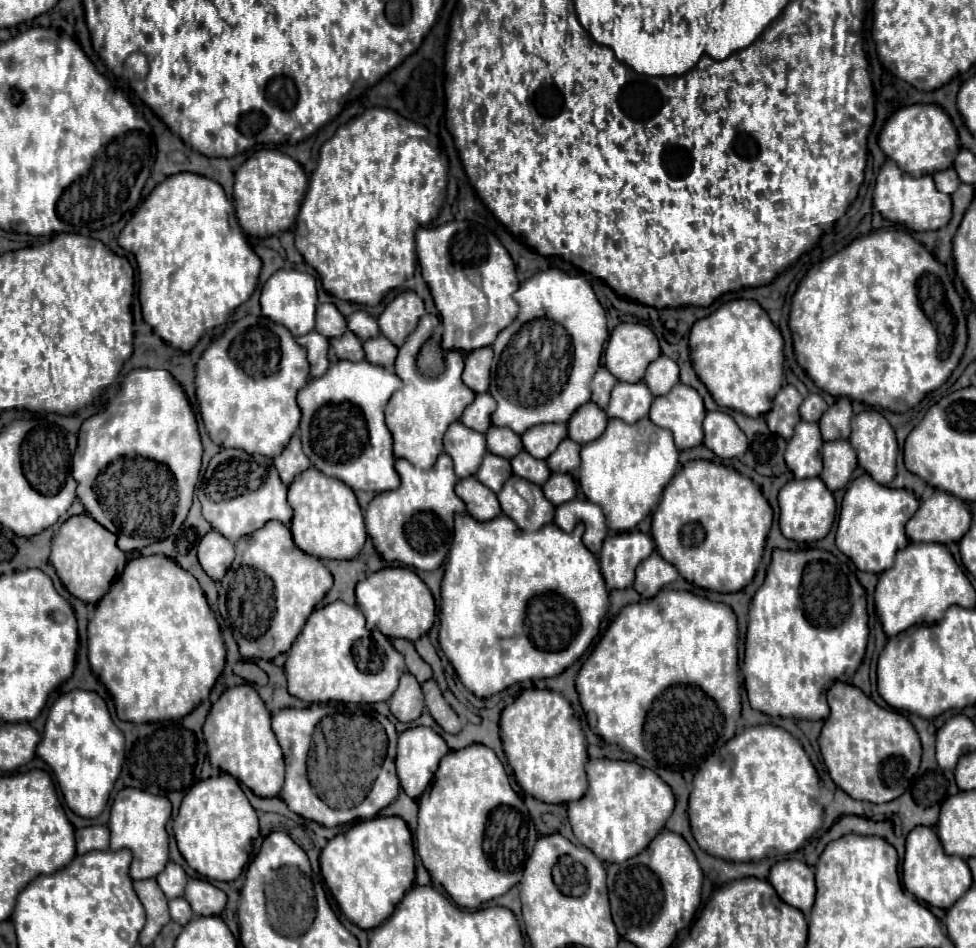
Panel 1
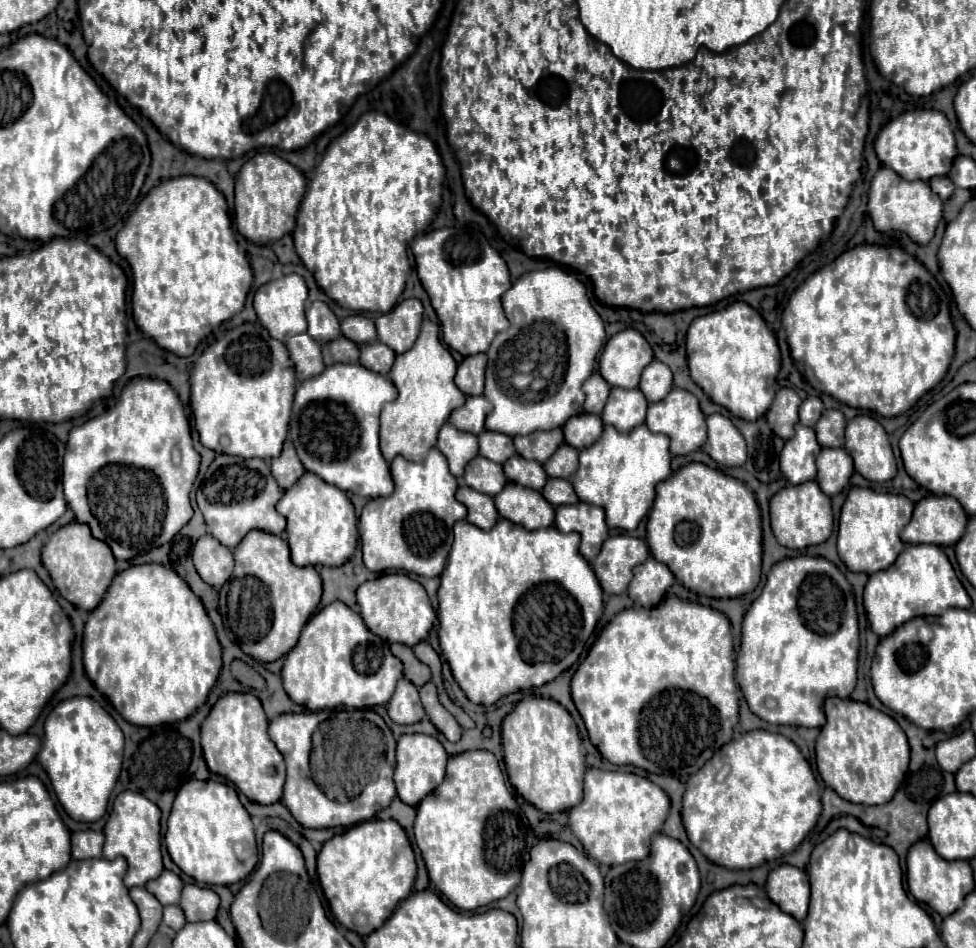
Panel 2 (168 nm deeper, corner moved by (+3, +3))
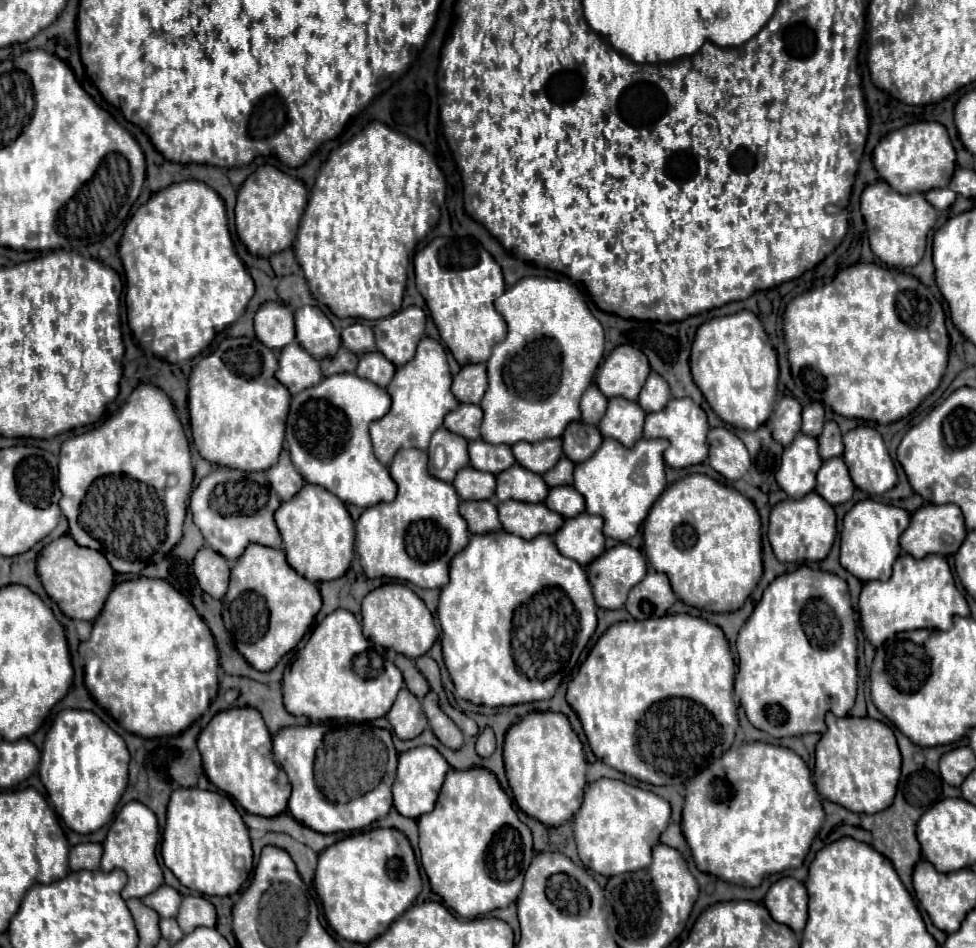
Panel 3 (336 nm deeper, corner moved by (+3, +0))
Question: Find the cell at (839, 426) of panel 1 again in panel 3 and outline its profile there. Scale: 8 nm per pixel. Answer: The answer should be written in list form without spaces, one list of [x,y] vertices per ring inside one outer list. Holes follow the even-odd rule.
[[[826,422],[822,434],[818,436],[818,446],[820,446],[820,456],[822,456],[822,460],[842,456],[842,452],[844,452],[842,434],[840,434],[836,422]]]

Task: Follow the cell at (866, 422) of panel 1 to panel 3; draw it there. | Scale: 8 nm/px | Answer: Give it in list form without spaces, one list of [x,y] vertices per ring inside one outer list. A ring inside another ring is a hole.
[[[858,426],[858,428],[850,430],[848,434],[844,434],[842,440],[844,440],[844,456],[842,458],[850,470],[850,478],[856,488],[860,488],[872,496],[880,496],[898,484],[898,474],[892,464],[892,458],[884,446],[882,436],[874,428]]]

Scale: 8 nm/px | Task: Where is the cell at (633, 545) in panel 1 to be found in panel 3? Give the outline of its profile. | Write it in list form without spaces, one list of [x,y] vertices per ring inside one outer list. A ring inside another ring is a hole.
[[[618,544],[610,550],[606,550],[600,558],[596,558],[588,570],[588,580],[592,586],[592,594],[596,600],[598,608],[606,610],[618,610],[624,606],[626,596],[634,584],[638,584],[646,576],[646,558],[642,556],[640,550],[628,546],[628,544]]]

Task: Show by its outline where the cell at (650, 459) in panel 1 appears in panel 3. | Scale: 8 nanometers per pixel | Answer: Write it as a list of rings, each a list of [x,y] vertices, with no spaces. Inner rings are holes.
[[[606,438],[588,462],[576,464],[574,488],[586,498],[586,512],[604,520],[604,536],[626,542],[638,532],[650,506],[666,488],[666,464],[662,458],[666,446],[668,442],[662,442],[662,438],[642,438],[632,448],[626,448],[620,442]]]

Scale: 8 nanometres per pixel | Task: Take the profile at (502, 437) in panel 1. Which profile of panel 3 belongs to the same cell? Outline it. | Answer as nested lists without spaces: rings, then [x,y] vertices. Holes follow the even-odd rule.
[[[484,440],[468,442],[468,454],[470,454],[472,468],[480,472],[490,472],[490,474],[500,474],[502,470],[508,470],[516,462],[510,446],[504,446],[504,444],[494,446]]]

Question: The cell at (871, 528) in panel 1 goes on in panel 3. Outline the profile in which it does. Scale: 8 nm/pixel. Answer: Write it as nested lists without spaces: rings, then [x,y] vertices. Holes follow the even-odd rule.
[[[874,500],[858,502],[842,522],[840,534],[840,564],[862,582],[888,580],[892,574],[892,564],[900,554],[898,538],[910,524],[910,514],[902,508],[880,504]]]

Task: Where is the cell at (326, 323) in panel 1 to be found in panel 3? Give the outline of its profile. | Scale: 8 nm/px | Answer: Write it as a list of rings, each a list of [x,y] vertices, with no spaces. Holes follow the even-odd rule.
[[[302,306],[294,312],[296,342],[314,358],[322,360],[340,348],[340,332],[318,306]]]

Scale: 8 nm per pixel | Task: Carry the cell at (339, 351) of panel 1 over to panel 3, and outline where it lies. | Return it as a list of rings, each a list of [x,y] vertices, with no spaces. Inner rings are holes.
[[[340,348],[336,352],[336,356],[332,358],[324,358],[322,362],[322,374],[330,376],[330,374],[340,374],[340,372],[354,372],[356,364],[358,364],[358,356],[352,354],[346,348]]]

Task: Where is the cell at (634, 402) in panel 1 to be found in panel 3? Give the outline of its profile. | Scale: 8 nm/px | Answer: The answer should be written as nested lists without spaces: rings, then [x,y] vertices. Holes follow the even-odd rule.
[[[610,398],[608,410],[598,424],[598,430],[604,438],[614,438],[622,442],[622,446],[634,446],[642,438],[644,428],[644,410],[638,402],[630,402],[626,398]]]

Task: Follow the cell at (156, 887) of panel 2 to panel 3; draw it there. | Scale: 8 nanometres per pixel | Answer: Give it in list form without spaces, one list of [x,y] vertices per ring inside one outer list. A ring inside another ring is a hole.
[[[166,884],[160,886],[156,892],[148,894],[146,898],[142,898],[142,902],[144,902],[148,908],[156,910],[160,918],[174,918],[174,916],[178,914],[180,900],[182,900],[182,896],[180,896],[174,888],[166,886]]]

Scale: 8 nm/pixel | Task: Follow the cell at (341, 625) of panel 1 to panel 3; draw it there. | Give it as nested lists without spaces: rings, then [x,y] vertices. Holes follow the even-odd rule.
[[[338,608],[332,614],[328,614],[310,634],[308,642],[296,652],[296,660],[292,666],[284,672],[282,678],[282,694],[284,694],[284,708],[292,716],[306,716],[314,722],[324,720],[376,720],[388,714],[390,706],[394,704],[394,698],[398,696],[404,680],[400,670],[394,666],[394,662],[388,660],[386,650],[382,646],[374,646],[370,640],[364,638],[360,622],[354,618],[352,612]]]

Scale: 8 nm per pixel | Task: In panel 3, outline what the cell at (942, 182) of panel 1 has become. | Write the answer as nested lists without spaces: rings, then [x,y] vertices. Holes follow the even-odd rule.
[[[938,188],[938,190],[930,190],[924,194],[924,198],[936,208],[936,210],[946,210],[948,206],[954,204],[956,194],[950,188]]]

